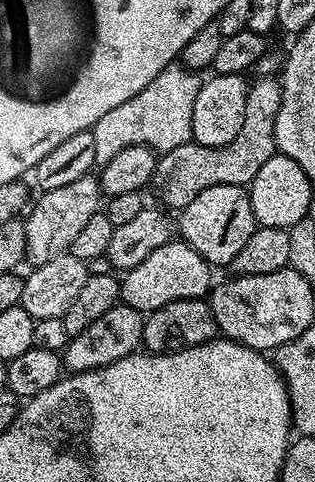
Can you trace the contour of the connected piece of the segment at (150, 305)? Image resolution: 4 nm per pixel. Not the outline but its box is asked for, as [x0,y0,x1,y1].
[119,241,213,313]

